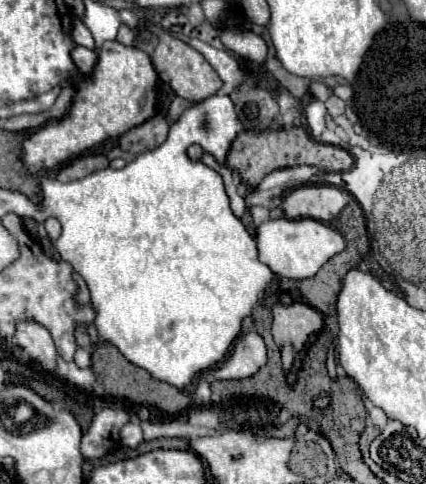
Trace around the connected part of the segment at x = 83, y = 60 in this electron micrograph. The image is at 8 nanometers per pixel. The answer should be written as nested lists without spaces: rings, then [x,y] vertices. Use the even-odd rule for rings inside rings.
[[[74,46],[70,52],[70,58],[82,74],[90,74],[90,66],[94,66],[94,62],[96,62],[94,50],[84,48],[84,46]]]

